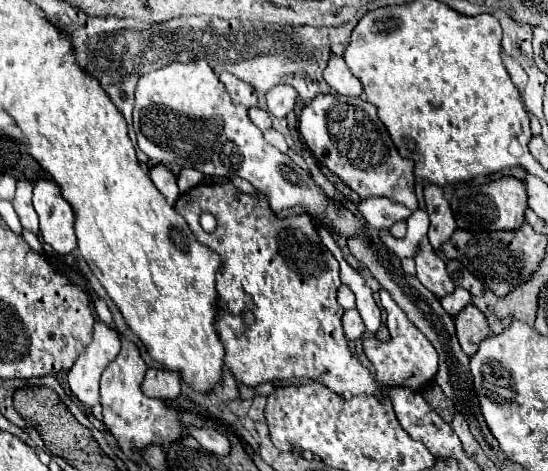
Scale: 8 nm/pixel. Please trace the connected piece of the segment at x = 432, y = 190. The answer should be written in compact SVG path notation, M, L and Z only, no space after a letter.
M425 185L425 211L429 213L431 227L429 227L429 243L433 245L435 251L453 235L457 229L451 207L447 199L443 197L443 189L437 185Z

